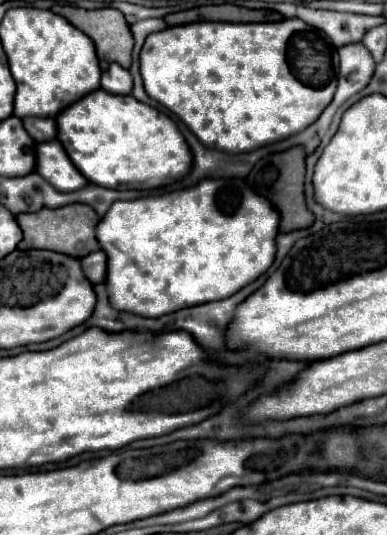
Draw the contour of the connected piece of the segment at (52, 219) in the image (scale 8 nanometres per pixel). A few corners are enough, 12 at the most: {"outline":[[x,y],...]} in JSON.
{"outline":[[84,204],[18,214],[18,248],[84,258],[100,218]]}

